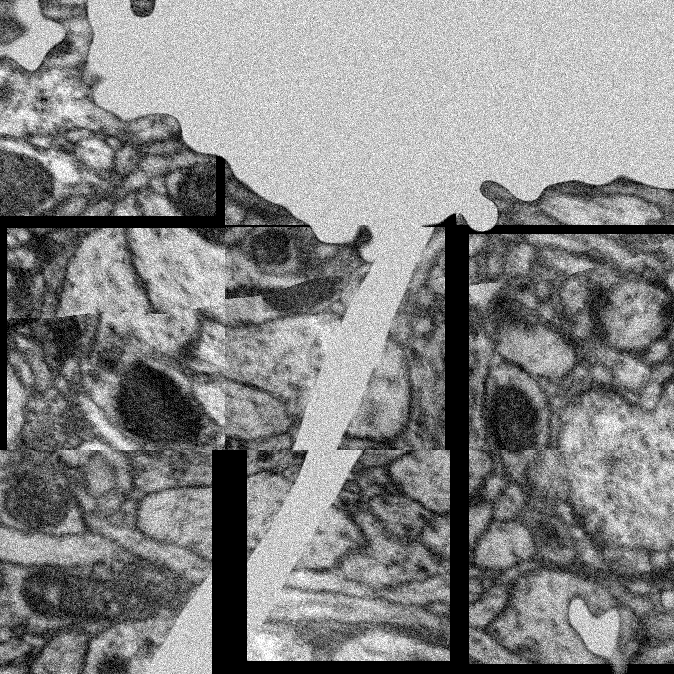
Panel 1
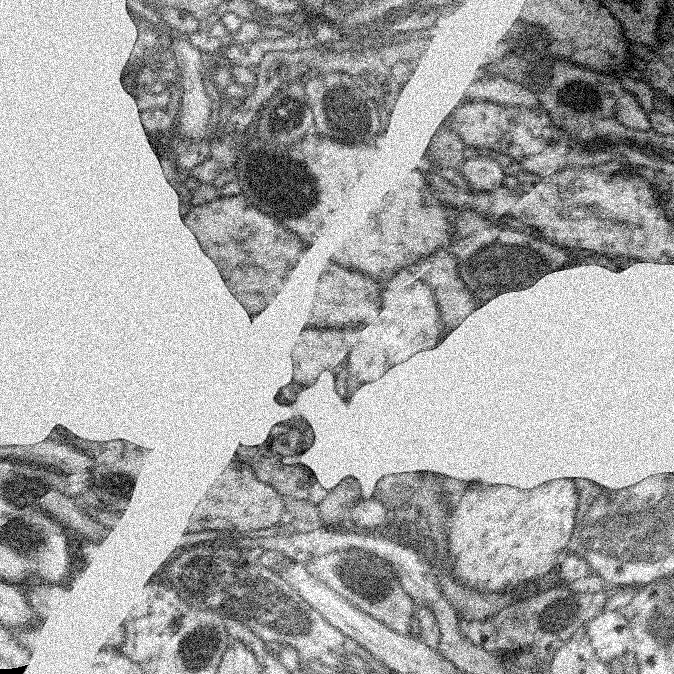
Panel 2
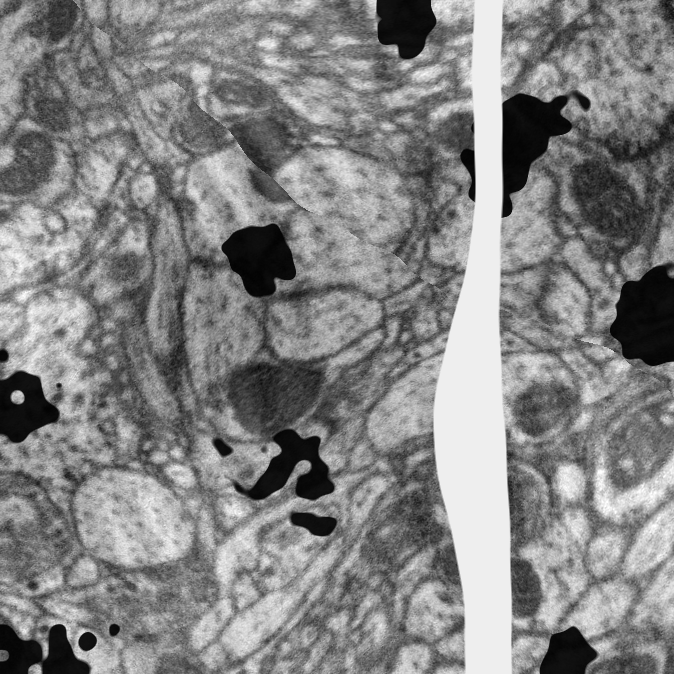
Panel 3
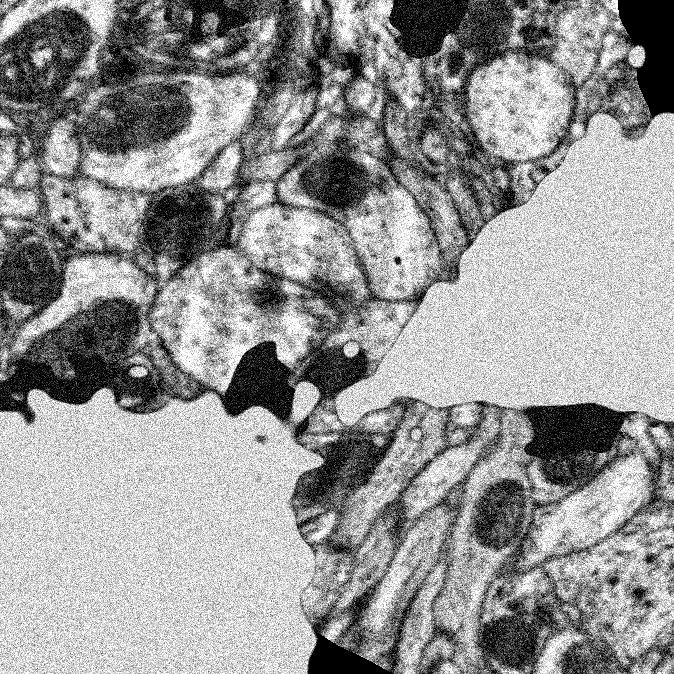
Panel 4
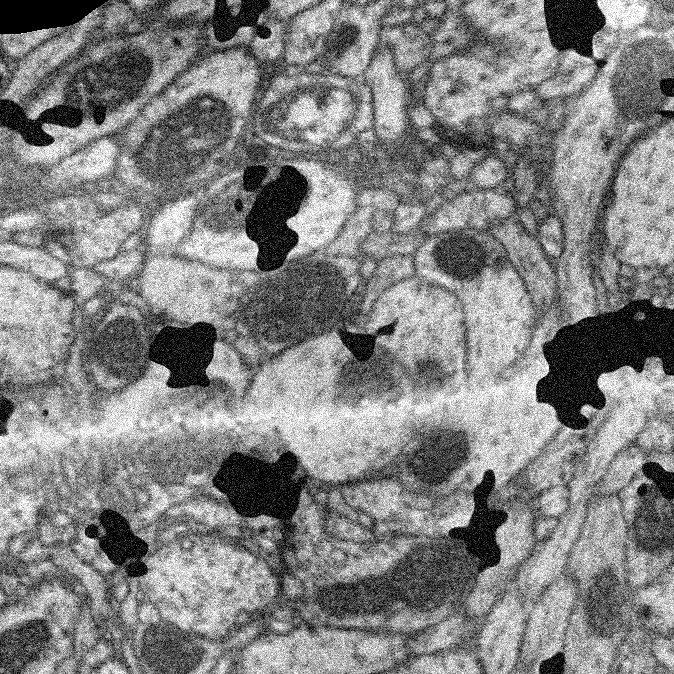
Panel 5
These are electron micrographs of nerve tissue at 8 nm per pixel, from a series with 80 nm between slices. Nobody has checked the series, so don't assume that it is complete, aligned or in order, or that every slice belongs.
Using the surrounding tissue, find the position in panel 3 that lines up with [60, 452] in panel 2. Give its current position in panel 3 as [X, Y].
[626, 388]

